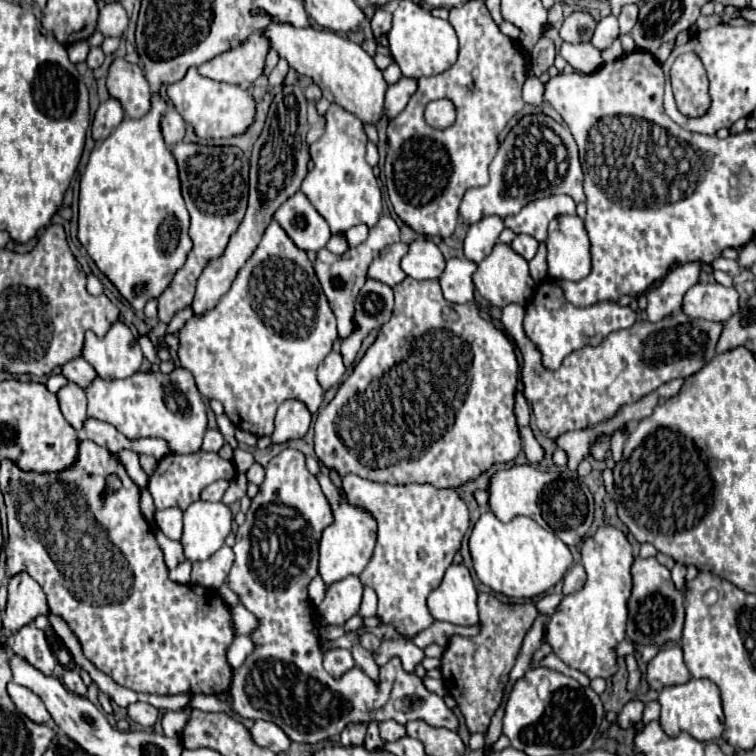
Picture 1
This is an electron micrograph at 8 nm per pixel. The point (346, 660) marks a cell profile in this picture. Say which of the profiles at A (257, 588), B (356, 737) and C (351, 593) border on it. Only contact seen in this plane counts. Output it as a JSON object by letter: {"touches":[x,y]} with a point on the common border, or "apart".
{"A":{"touches":[332,674]},"B":"apart","C":"apart"}

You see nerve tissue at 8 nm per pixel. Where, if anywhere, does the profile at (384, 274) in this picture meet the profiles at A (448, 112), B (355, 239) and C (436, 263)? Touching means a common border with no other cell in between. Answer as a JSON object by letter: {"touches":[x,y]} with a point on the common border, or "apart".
{"A":"apart","B":"apart","C":{"touches":[401,259]}}

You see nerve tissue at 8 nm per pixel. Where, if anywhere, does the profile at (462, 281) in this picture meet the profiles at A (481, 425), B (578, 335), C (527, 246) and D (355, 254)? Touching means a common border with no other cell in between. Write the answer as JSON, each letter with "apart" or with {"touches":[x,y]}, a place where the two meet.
{"A":{"touches":[450,300]},"B":"apart","C":"apart","D":"apart"}

